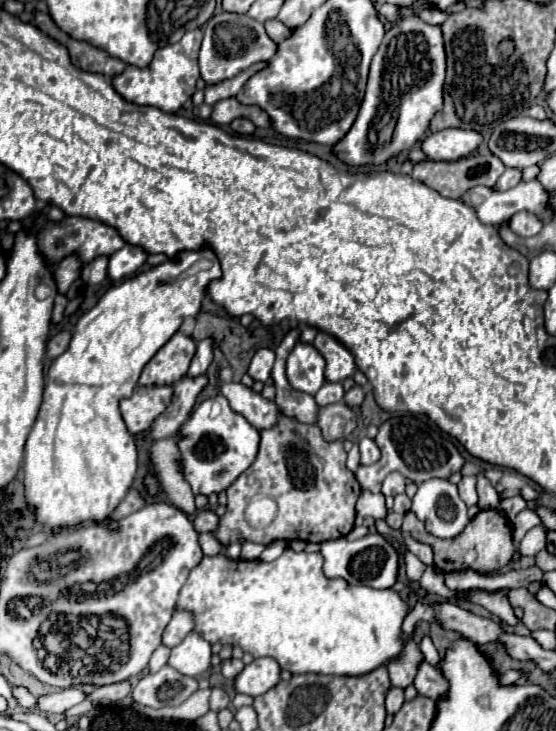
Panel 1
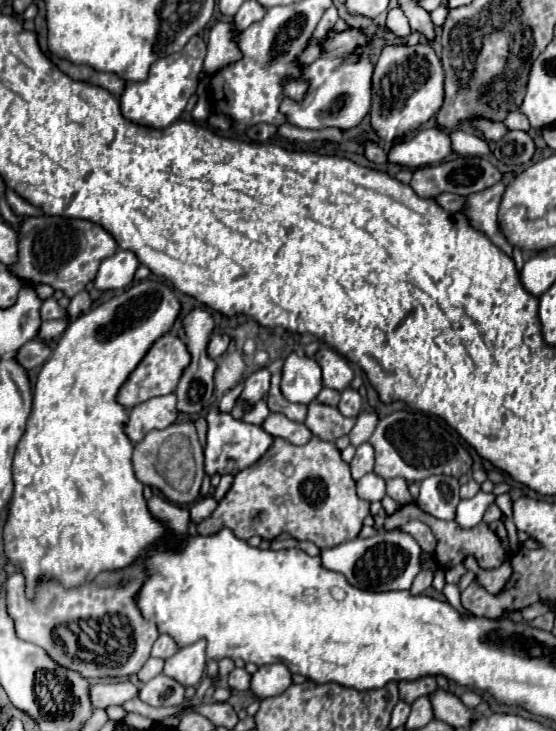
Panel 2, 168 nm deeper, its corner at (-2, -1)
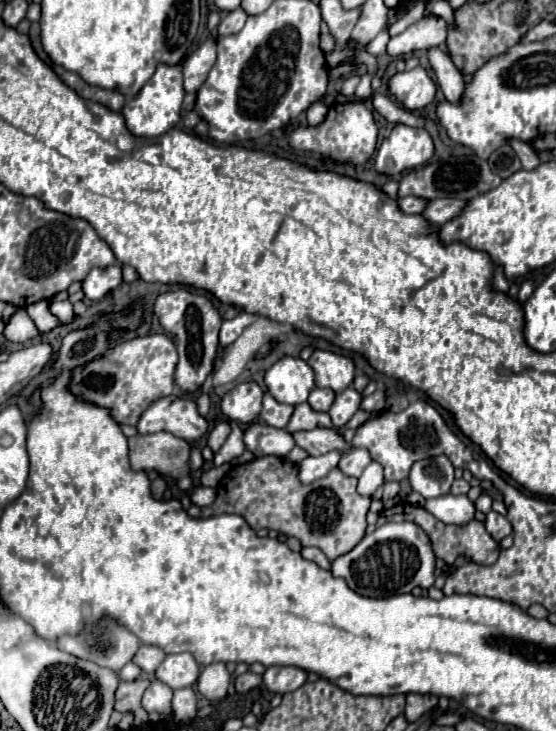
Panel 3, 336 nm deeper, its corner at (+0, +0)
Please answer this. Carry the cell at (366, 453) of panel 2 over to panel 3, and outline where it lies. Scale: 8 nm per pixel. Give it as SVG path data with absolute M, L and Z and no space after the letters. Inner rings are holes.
M354 447L350 453L342 455L340 463L338 463L338 469L342 469L342 473L346 473L348 477L360 477L362 469L370 463L370 453L366 449L358 449Z

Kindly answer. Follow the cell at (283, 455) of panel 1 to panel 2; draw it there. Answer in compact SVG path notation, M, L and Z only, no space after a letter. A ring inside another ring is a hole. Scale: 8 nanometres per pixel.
M312 436L304 446L294 446L282 438L274 438L268 452L256 464L244 468L234 476L232 488L222 498L214 514L206 518L202 524L198 524L198 534L216 534L216 530L228 528L240 540L248 540L252 536L274 540L278 534L288 532L296 540L310 540L318 548L330 548L358 536L362 520L368 516L368 506L368 502L356 496L356 486L350 478L350 466L340 458L340 450L336 448L336 444L322 442L316 436ZM258 512L264 512L266 516L254 520Z

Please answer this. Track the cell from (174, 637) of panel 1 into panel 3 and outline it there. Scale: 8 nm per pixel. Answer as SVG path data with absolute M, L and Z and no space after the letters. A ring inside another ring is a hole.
M140 645L138 647L138 653L134 655L134 663L146 673L146 675L152 675L158 665L164 661L166 653L160 649L160 647L154 647L154 645Z

